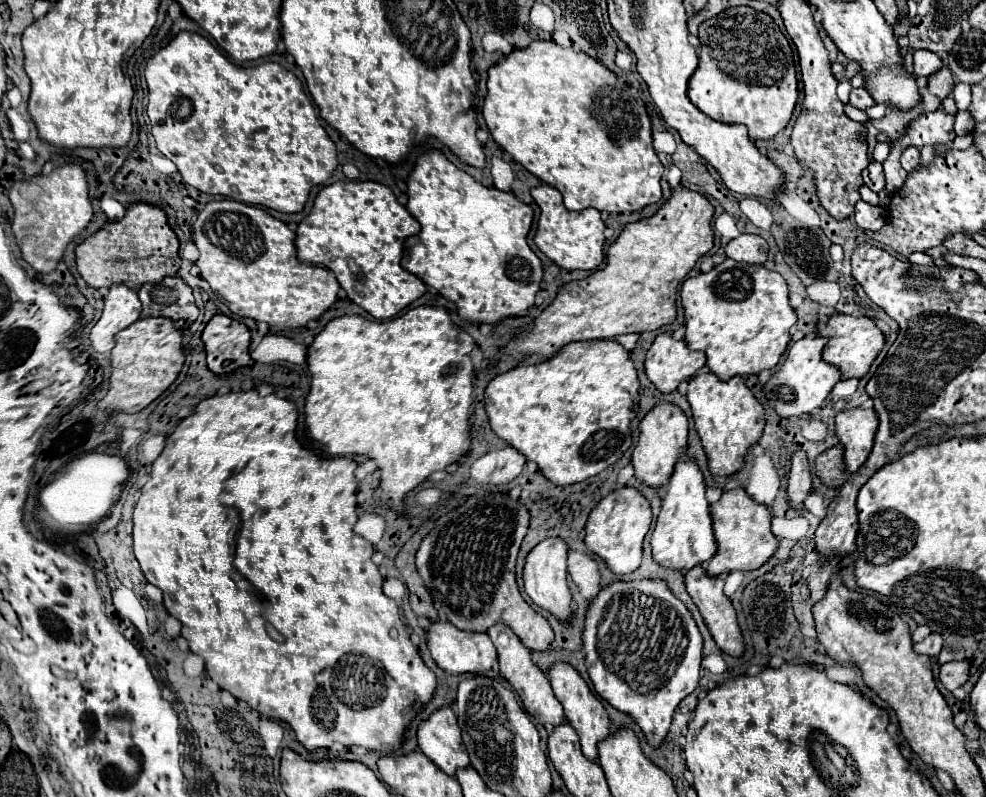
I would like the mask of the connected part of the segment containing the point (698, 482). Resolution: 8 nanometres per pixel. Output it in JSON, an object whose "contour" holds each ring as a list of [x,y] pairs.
{"contour":[[[684,457],[676,463],[668,483],[664,485],[664,497],[652,533],[652,555],[664,567],[692,569],[698,563],[708,561],[716,551],[716,539],[712,533],[712,519],[708,501],[704,497],[704,475],[696,465],[696,459]]]}

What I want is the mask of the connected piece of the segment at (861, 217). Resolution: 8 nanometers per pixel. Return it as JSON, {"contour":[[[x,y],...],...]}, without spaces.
{"contour":[[[858,201],[856,203],[856,215],[854,215],[856,223],[860,229],[872,229],[872,231],[878,231],[884,223],[884,211],[880,205],[870,205],[866,201]]]}

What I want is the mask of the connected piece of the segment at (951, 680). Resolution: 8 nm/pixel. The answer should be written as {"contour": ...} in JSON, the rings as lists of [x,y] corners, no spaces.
{"contour":[[[950,661],[940,667],[938,679],[948,691],[954,691],[968,681],[968,671],[970,671],[970,661]]]}

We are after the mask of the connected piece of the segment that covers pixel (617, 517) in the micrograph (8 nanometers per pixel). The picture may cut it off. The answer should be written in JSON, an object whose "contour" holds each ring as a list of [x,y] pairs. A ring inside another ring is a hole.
{"contour":[[[626,485],[622,489],[610,491],[610,495],[602,497],[596,503],[596,507],[590,511],[590,517],[586,523],[584,541],[586,541],[586,547],[594,555],[598,555],[606,561],[606,565],[610,567],[612,573],[626,575],[626,573],[632,573],[634,569],[638,569],[638,565],[642,561],[642,541],[650,529],[650,523],[652,523],[650,503],[636,487]]]}

